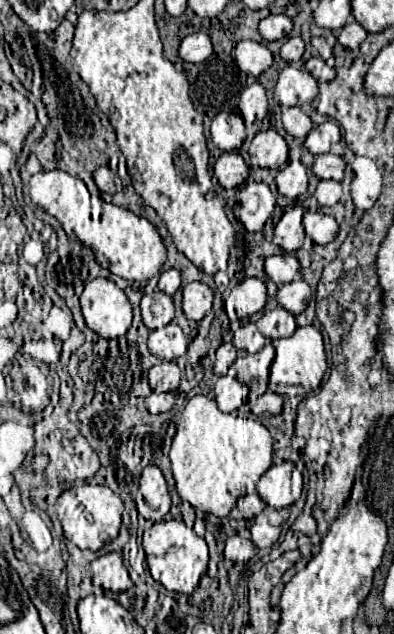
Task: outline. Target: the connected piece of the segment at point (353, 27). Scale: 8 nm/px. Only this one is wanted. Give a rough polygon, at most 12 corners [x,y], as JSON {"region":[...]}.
{"region":[[352,19],[340,29],[338,43],[344,49],[358,49],[368,35]]}

